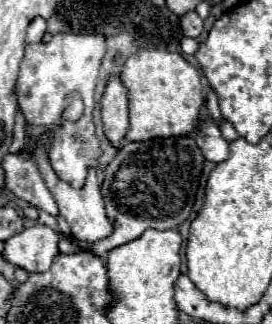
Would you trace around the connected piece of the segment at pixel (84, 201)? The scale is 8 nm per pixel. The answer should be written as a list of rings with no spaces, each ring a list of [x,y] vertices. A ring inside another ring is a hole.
[[[46,136],[40,140],[38,144],[38,150],[36,150],[36,164],[40,168],[40,174],[44,176],[44,182],[48,184],[48,190],[52,192],[58,208],[60,208],[60,216],[64,216],[64,220],[70,224],[72,228],[72,236],[76,240],[82,240],[82,242],[96,242],[96,240],[102,240],[106,236],[112,234],[114,226],[112,222],[108,220],[106,216],[106,208],[104,208],[104,198],[100,194],[100,186],[98,186],[98,180],[96,180],[96,172],[90,172],[88,174],[88,184],[80,190],[72,188],[68,182],[62,182],[58,180],[58,176],[52,172],[50,164],[48,164],[48,158],[46,158],[46,150],[40,148],[42,144],[46,142]]]

